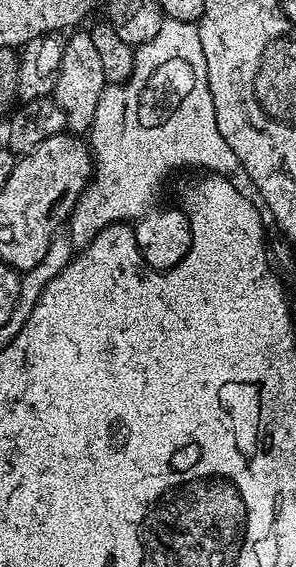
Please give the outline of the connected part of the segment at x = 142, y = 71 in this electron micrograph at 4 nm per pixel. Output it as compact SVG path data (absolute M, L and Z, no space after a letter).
M162 19L159 34L155 34L155 38L151 38L151 42L136 45L133 53L133 69L125 79L125 83L106 83L103 94L99 98L99 106L95 106L95 118L93 119L92 128L87 133L87 143L91 149L91 179L89 185L81 191L77 205L73 207L73 212L67 221L67 233L70 239L73 240L74 245L84 246L89 244L91 238L95 238L95 234L99 234L99 230L103 230L107 226L131 222L133 236L137 240L141 257L146 264L151 268L160 268L162 270L175 267L189 252L189 244L193 239L189 229L189 220L185 217L184 211L164 212L160 208L161 183L164 182L165 176L179 171L180 168L201 168L197 170L204 170L209 174L233 174L233 171L236 173L239 168L235 158L235 150L231 150L231 146L227 146L227 142L223 142L223 134L219 134L219 122L215 122L215 102L211 98L211 90L207 82L207 58L203 58L203 42L199 42L199 30L196 24Z

